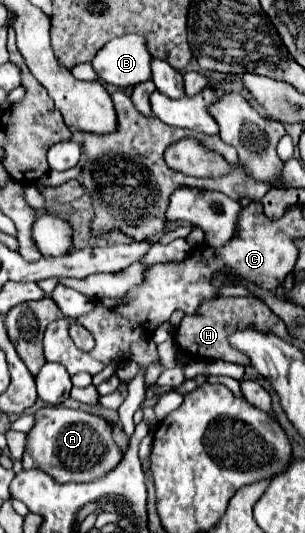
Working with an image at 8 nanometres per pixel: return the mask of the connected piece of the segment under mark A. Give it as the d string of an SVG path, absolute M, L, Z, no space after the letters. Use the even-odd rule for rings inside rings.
M43 406L35 412L35 426L27 434L23 468L47 472L55 482L93 482L113 470L123 458L113 440L113 426L101 416L63 406Z

